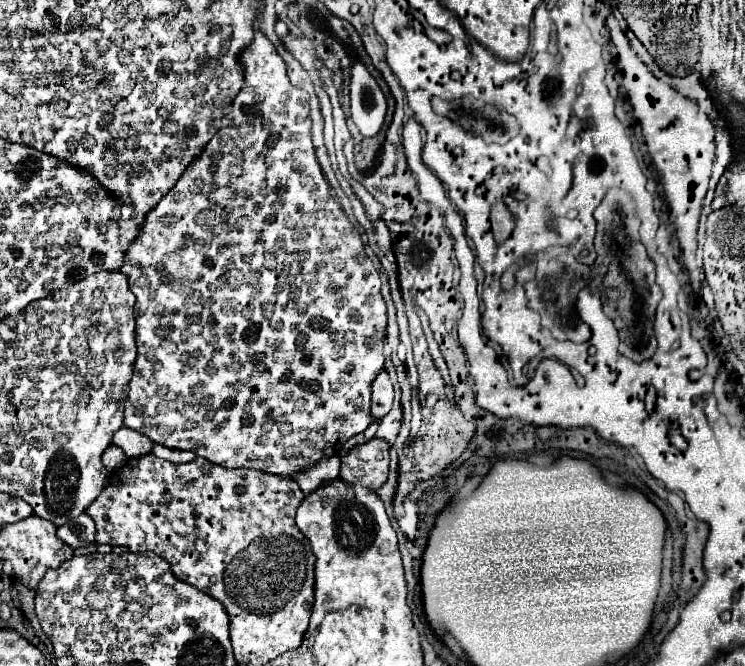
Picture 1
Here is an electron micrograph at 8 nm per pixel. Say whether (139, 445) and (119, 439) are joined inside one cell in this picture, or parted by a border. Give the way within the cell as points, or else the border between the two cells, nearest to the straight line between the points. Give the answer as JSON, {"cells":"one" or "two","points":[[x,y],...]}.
{"cells":"one","points":[[129,445]]}

